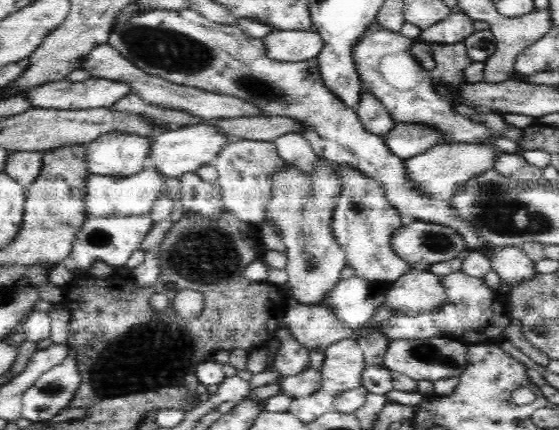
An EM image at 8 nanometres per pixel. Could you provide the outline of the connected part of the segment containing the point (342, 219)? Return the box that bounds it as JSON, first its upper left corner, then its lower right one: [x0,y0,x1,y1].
[330,164,413,281]

